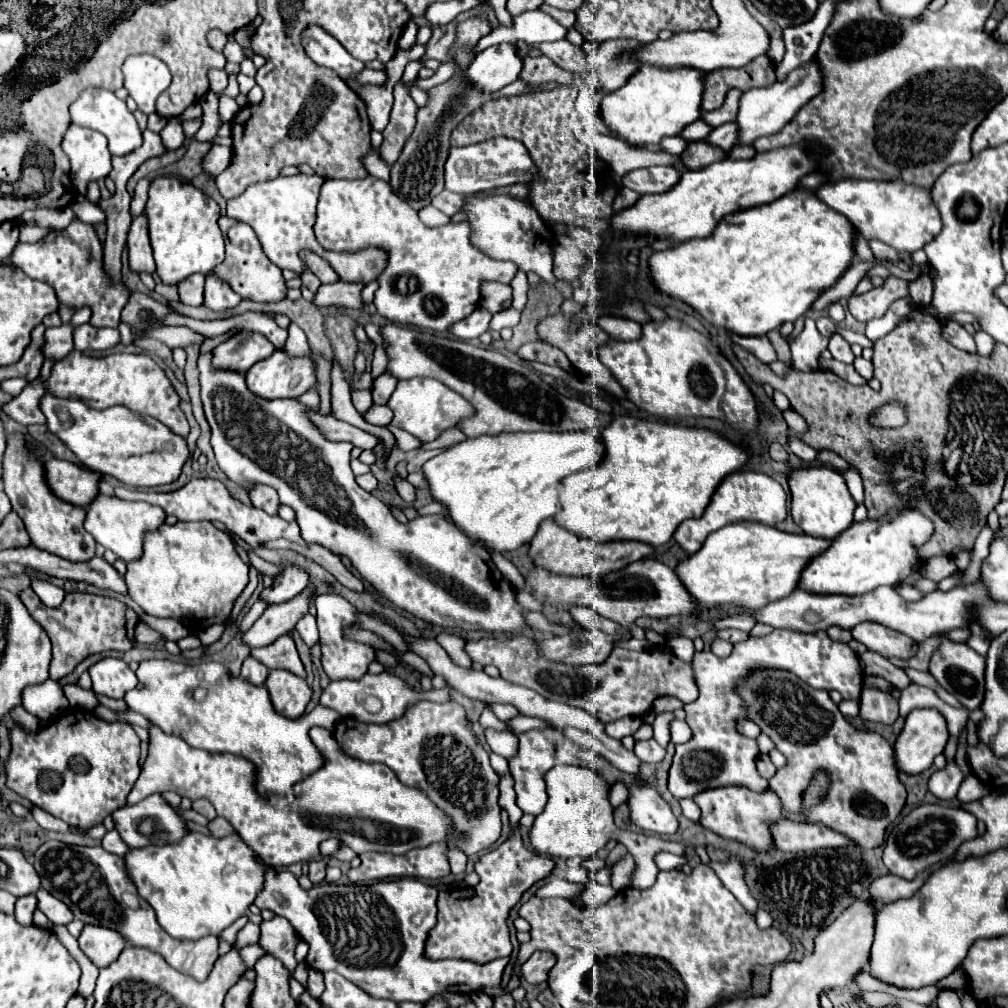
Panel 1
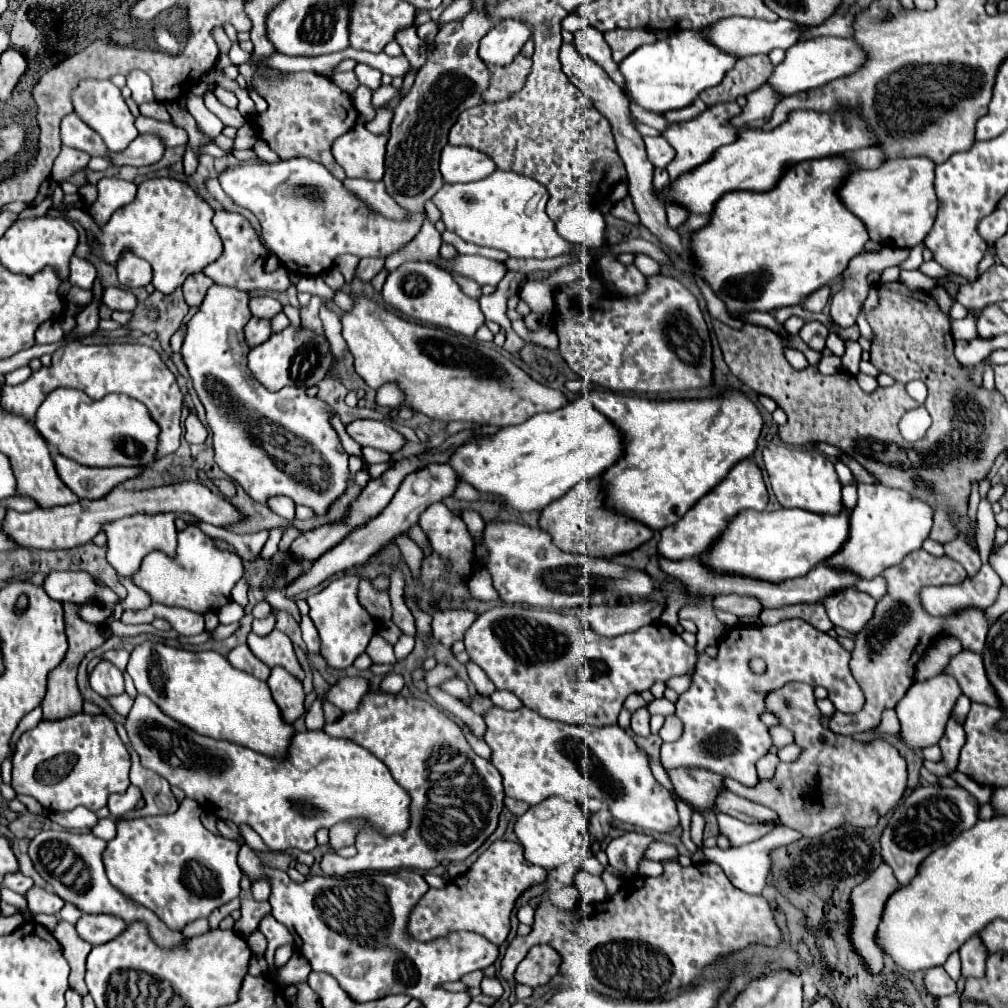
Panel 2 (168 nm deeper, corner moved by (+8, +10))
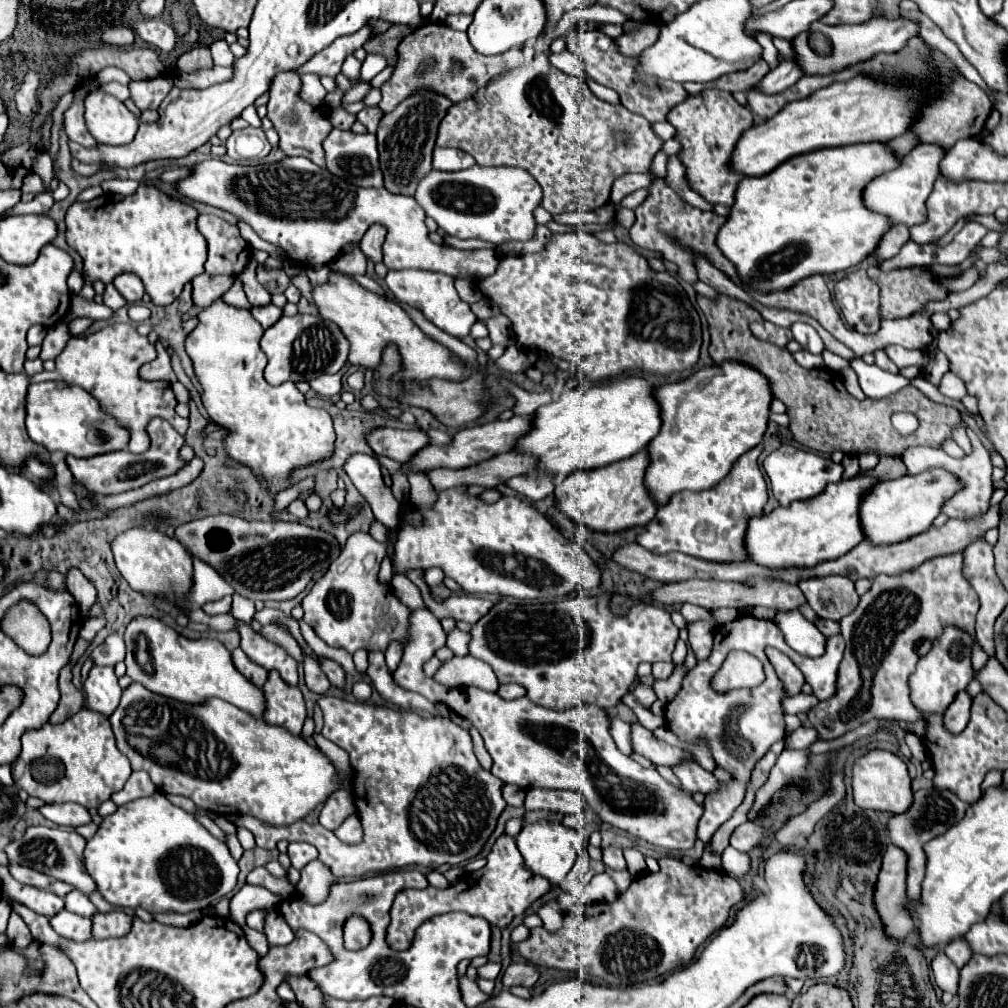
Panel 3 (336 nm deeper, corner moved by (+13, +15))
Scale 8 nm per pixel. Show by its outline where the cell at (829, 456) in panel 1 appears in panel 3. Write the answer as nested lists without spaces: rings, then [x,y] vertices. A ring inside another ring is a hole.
[[[881,457],[879,463],[869,469],[869,471],[861,471],[861,475],[871,475],[877,479],[895,479],[895,477],[903,477],[907,473],[905,465],[901,459],[893,459],[893,457]]]

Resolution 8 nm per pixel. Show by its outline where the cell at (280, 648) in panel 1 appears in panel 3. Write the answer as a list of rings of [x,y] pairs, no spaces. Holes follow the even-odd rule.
[[[237,621],[241,633],[241,649],[251,661],[263,665],[267,671],[275,669],[289,685],[297,685],[297,661],[279,645],[269,641],[261,631],[255,631],[249,623]]]

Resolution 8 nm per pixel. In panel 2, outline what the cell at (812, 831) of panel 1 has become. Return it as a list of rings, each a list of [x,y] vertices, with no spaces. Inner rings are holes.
[[[720,790],[720,794],[714,800],[714,808],[718,812],[730,814],[730,816],[742,820],[742,822],[748,822],[748,824],[764,822],[764,820],[776,820],[780,824],[776,812],[772,812],[766,806],[756,804],[756,802],[752,802],[748,798],[742,798],[742,796],[738,796],[738,794],[730,792],[730,790]]]

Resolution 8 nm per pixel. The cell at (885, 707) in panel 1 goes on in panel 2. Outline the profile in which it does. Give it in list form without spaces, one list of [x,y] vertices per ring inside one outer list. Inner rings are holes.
[[[916,550],[908,554],[900,564],[884,570],[884,580],[888,584],[886,594],[878,600],[874,608],[874,616],[870,618],[868,626],[860,630],[854,638],[854,650],[850,660],[850,670],[864,692],[864,706],[856,714],[838,714],[834,712],[828,728],[834,734],[852,736],[856,732],[864,732],[876,728],[880,724],[880,716],[886,708],[896,708],[898,700],[906,694],[906,690],[914,684],[916,664],[922,658],[924,650],[928,648],[930,640],[938,636],[952,636],[958,638],[962,648],[972,652],[982,652],[986,634],[988,634],[988,620],[984,610],[960,610],[960,614],[952,614],[952,618],[932,618],[920,606],[920,590],[924,586],[946,586],[946,584],[960,584],[966,578],[966,570],[952,558],[932,556],[926,550]]]

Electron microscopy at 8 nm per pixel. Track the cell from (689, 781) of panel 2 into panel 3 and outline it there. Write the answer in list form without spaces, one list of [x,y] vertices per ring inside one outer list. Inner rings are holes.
[[[631,725],[633,729],[633,749],[635,753],[651,759],[655,765],[663,765],[663,767],[669,767],[673,769],[675,765],[679,763],[689,763],[689,761],[695,761],[695,757],[679,747],[673,747],[673,745],[667,745],[665,741],[659,741],[649,729],[645,729],[643,725]]]

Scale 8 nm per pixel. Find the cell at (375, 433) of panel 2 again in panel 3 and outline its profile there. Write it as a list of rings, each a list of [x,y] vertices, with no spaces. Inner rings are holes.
[[[375,427],[365,435],[365,439],[375,455],[383,455],[399,463],[405,463],[411,455],[415,455],[415,451],[429,443],[429,437],[419,429],[403,431],[391,427]]]

